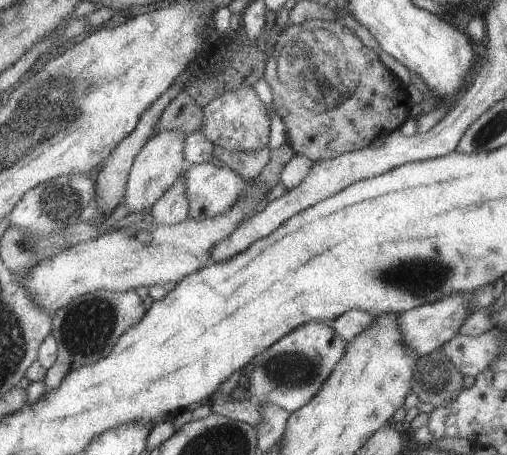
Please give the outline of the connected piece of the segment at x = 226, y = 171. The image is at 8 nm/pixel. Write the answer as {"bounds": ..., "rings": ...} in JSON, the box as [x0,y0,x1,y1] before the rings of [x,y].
{"bounds":[180,162,246,220],"rings":[[[211,162],[201,164],[186,163],[183,172],[180,174],[184,178],[184,194],[188,200],[188,219],[206,220],[216,214],[224,214],[232,208],[232,204],[244,194],[246,181],[234,170],[230,168],[216,168]]]}

